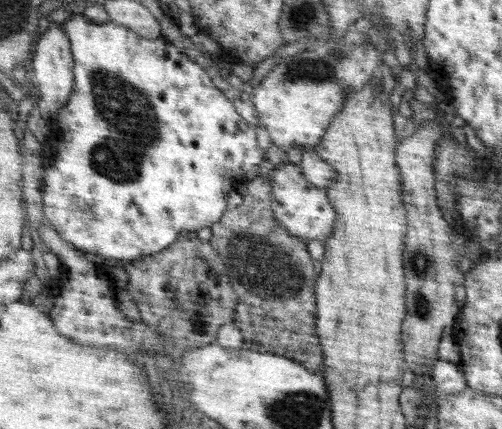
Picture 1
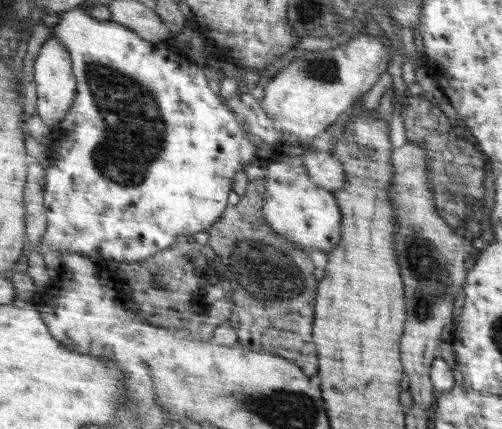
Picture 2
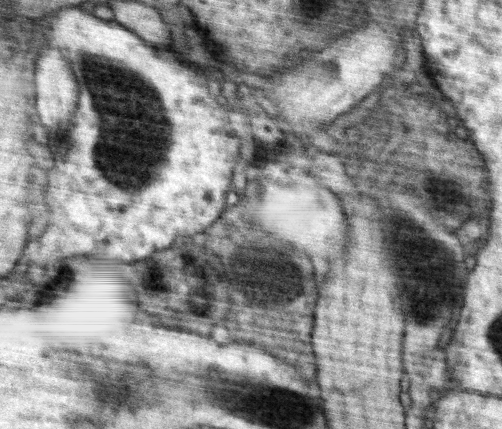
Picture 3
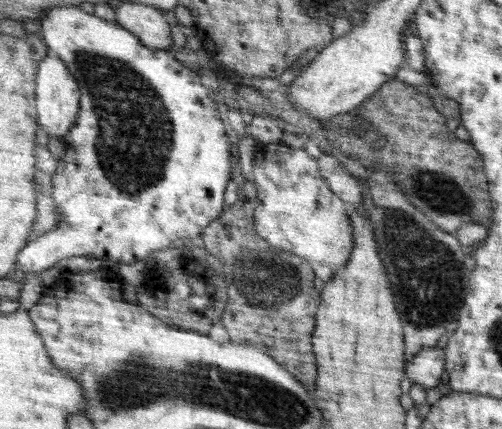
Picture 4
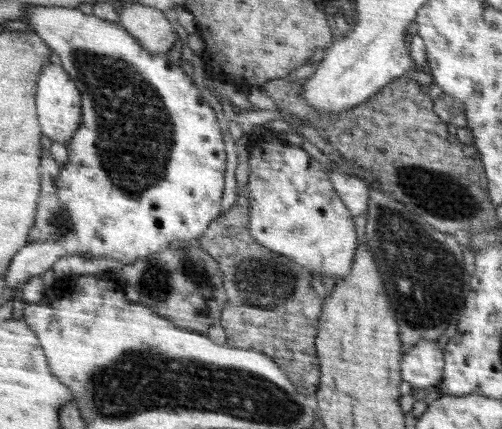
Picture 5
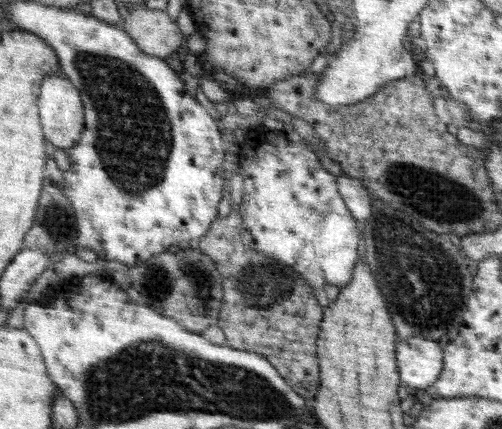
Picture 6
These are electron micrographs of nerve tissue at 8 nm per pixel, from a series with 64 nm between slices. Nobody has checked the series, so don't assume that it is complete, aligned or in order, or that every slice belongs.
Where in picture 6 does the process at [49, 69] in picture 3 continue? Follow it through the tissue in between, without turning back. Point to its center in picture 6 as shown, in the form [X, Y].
[63, 110]

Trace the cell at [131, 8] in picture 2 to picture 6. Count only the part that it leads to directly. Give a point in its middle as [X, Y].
[156, 33]

